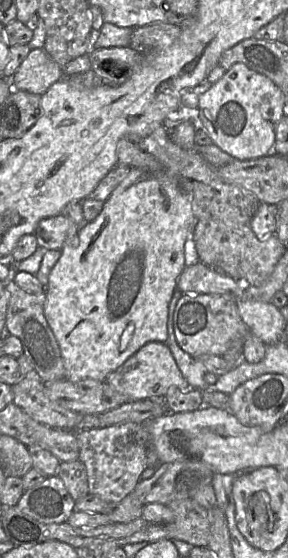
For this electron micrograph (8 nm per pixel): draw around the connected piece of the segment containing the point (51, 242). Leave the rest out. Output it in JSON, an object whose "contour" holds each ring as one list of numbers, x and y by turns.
{"contour":[[59,214,40,220,34,235,38,246,47,250,62,250,65,240,75,236,78,229,71,219]]}

